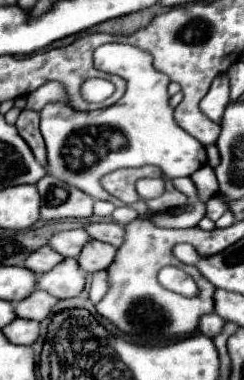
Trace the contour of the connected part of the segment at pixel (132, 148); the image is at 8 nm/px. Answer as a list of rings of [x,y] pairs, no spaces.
[[[107,43],[95,49],[95,65],[101,71],[115,73],[127,81],[127,93],[123,99],[107,109],[99,111],[75,111],[69,105],[47,105],[41,111],[41,135],[47,145],[47,173],[81,189],[93,199],[111,201],[123,205],[101,187],[101,177],[123,169],[157,165],[167,177],[193,175],[207,163],[205,147],[185,133],[173,119],[173,107],[169,105],[165,73],[153,67],[153,57],[131,45]]]

